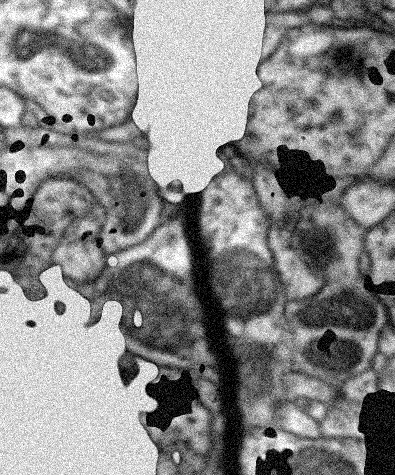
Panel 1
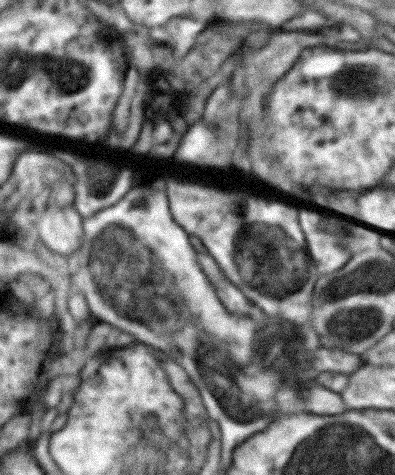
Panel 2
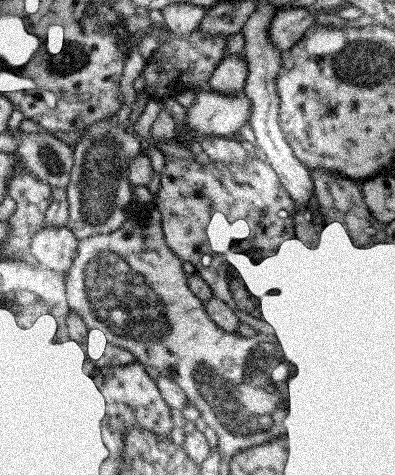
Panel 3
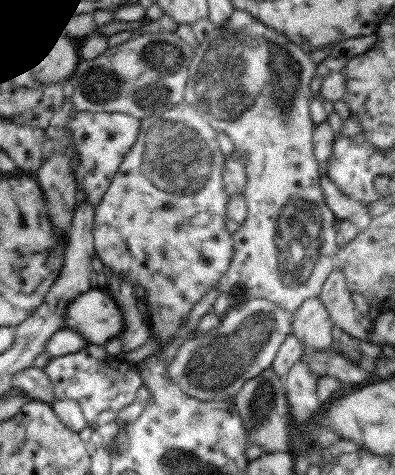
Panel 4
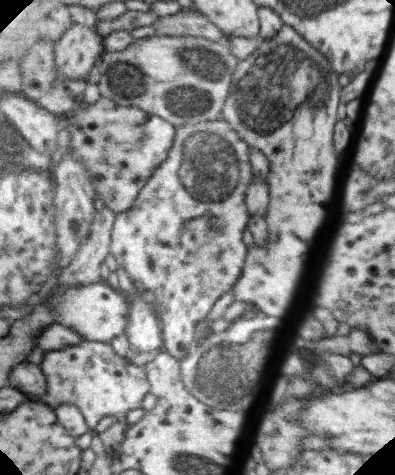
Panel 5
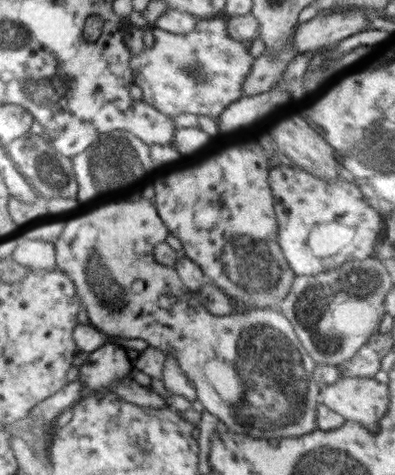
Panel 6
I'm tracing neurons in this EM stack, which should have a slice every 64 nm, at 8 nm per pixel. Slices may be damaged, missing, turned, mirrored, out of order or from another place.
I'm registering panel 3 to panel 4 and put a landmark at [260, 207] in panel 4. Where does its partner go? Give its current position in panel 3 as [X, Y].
[177, 298]

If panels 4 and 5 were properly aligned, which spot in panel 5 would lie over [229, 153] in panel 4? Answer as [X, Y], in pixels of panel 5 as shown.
[259, 165]

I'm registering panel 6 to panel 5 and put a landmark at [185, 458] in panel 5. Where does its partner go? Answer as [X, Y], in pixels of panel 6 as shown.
[77, 82]

